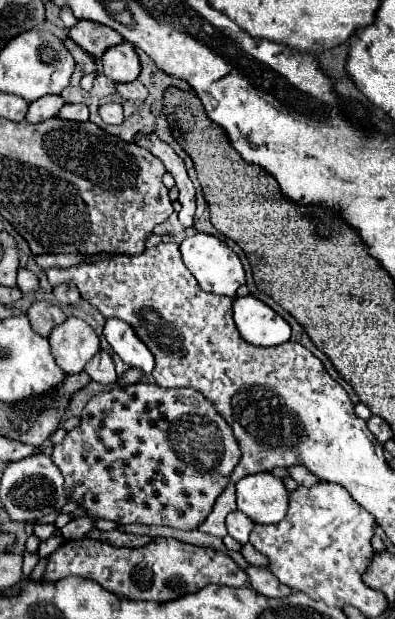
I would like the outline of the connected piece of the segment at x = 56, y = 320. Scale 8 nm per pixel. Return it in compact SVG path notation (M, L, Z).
M35 301L31 305L27 317L31 321L33 331L39 333L45 339L49 339L51 329L55 329L55 325L61 325L67 319L67 315L59 307L51 305L51 303L45 303L45 301Z

